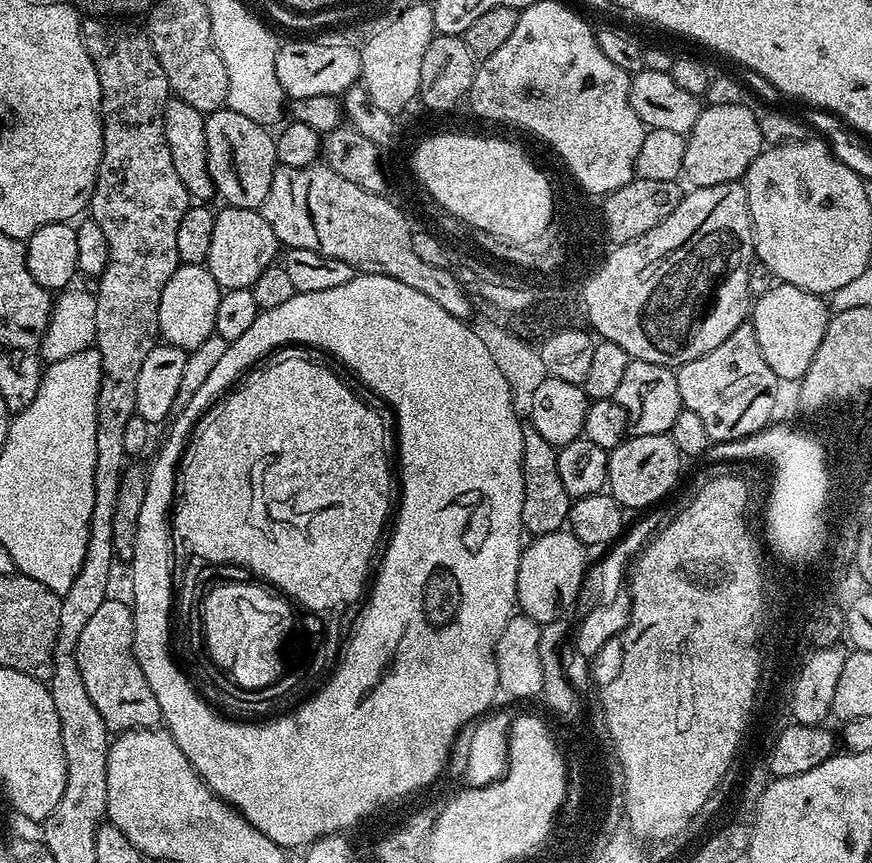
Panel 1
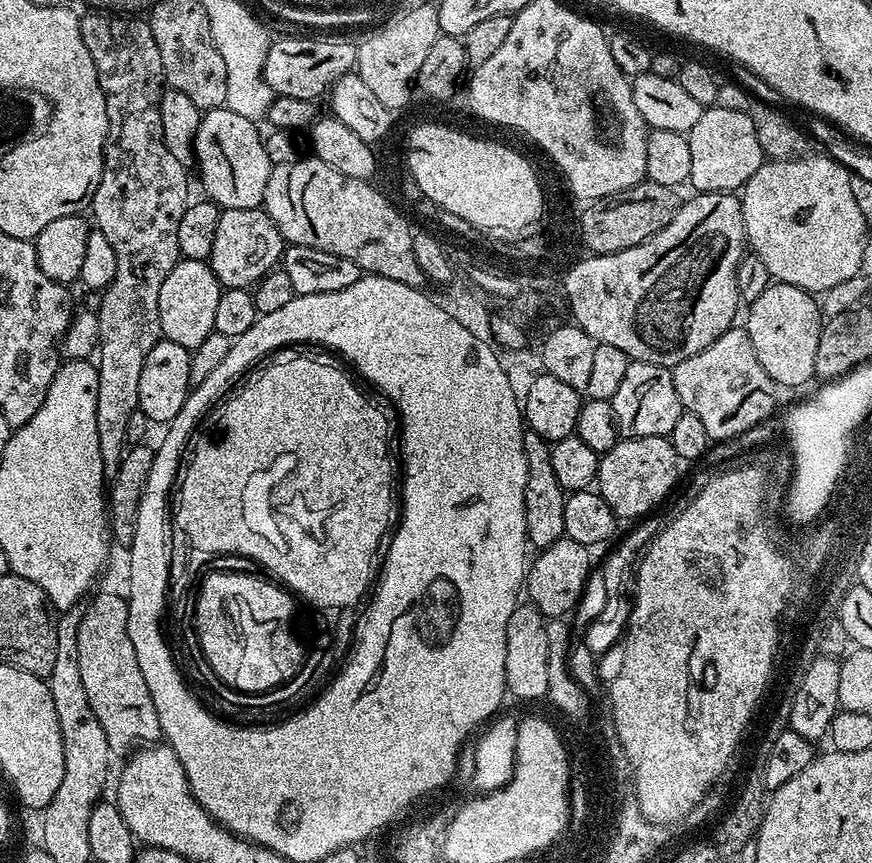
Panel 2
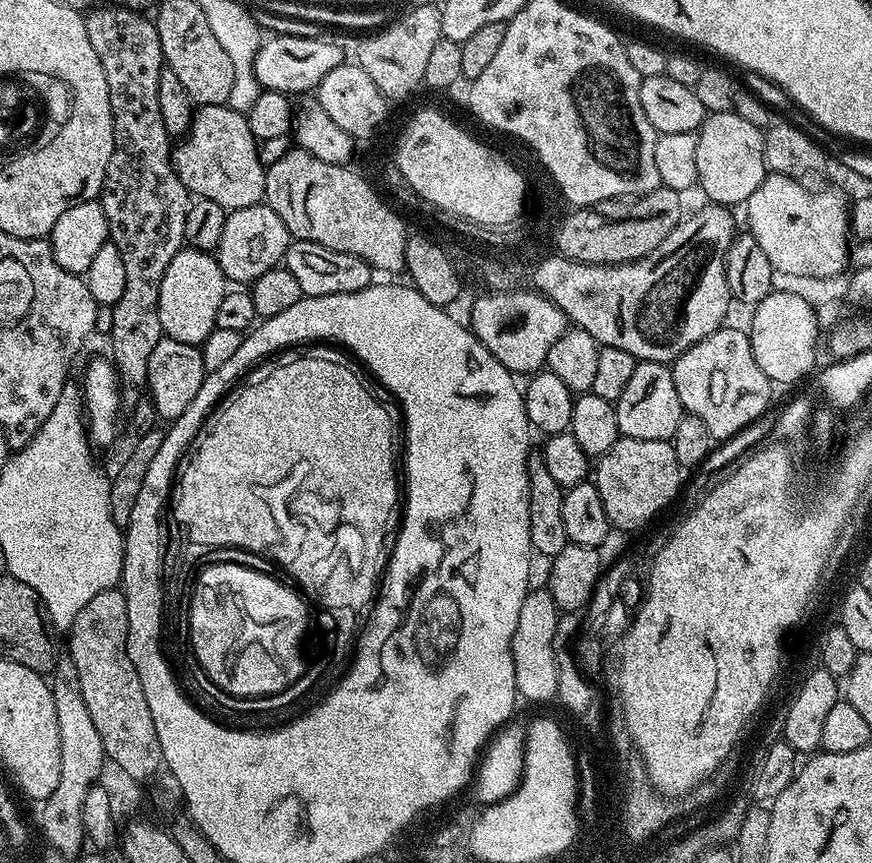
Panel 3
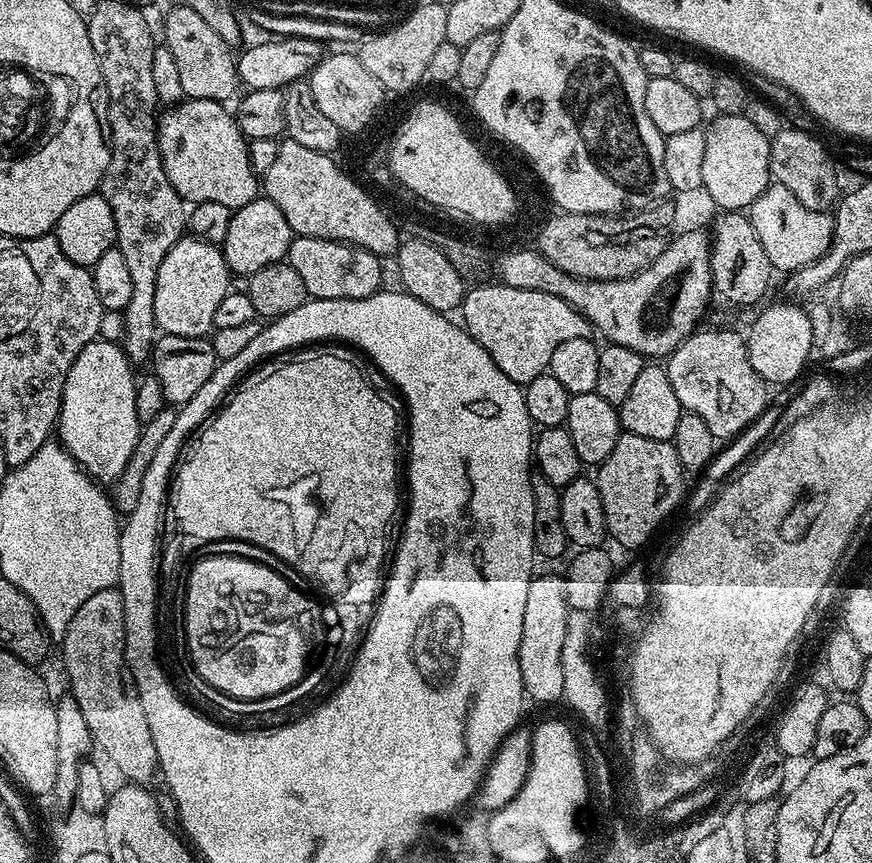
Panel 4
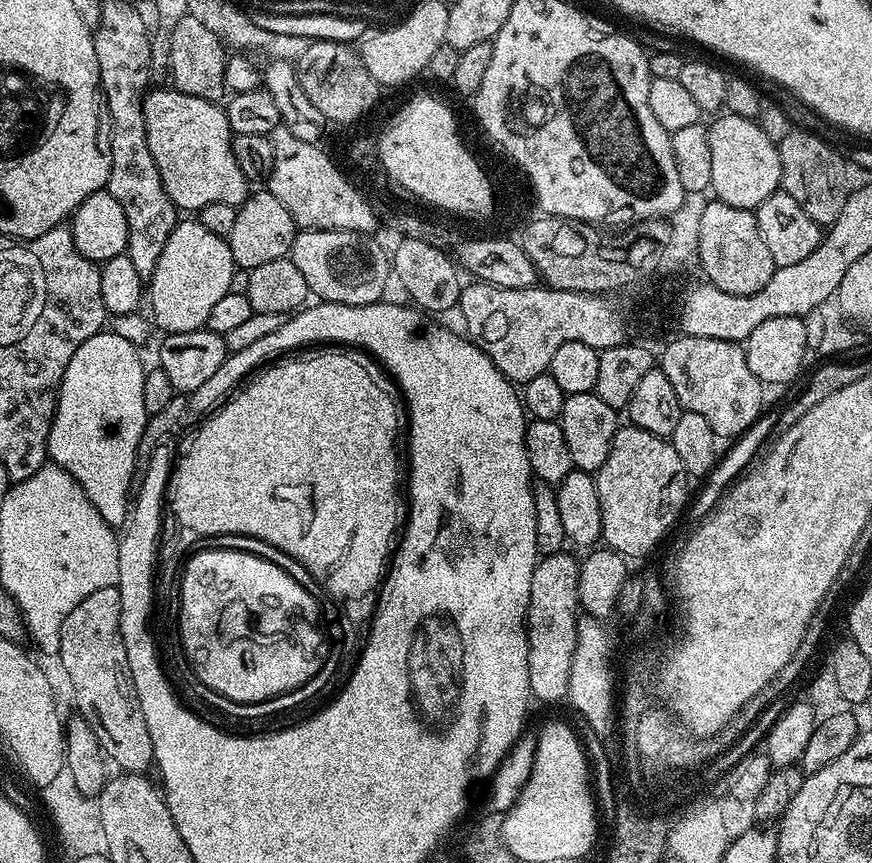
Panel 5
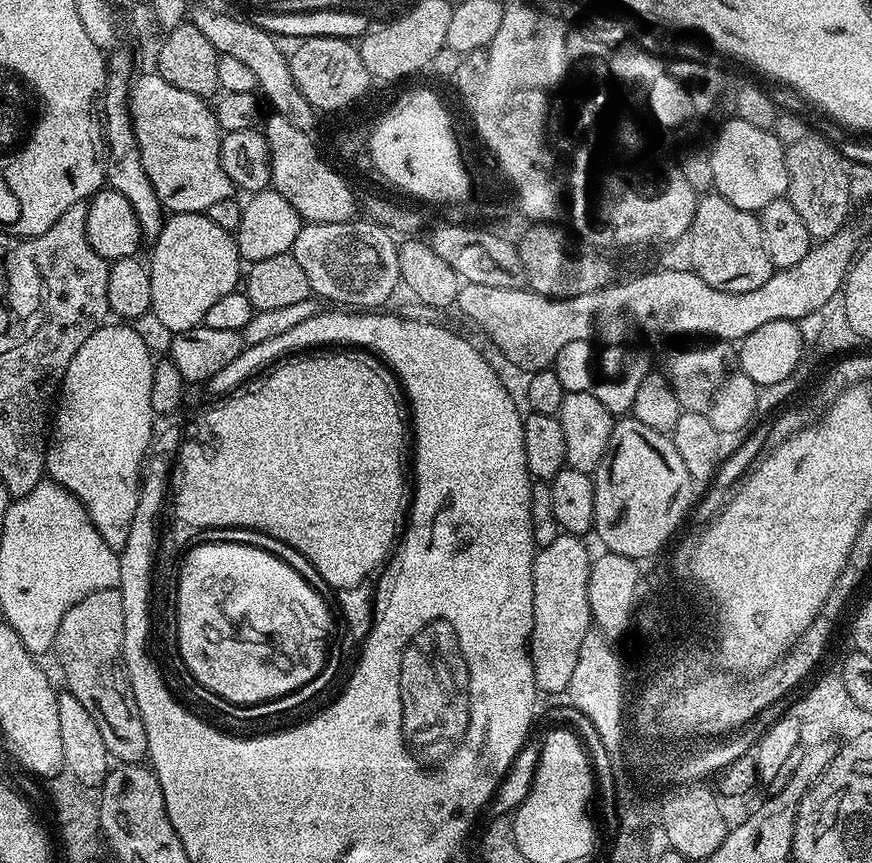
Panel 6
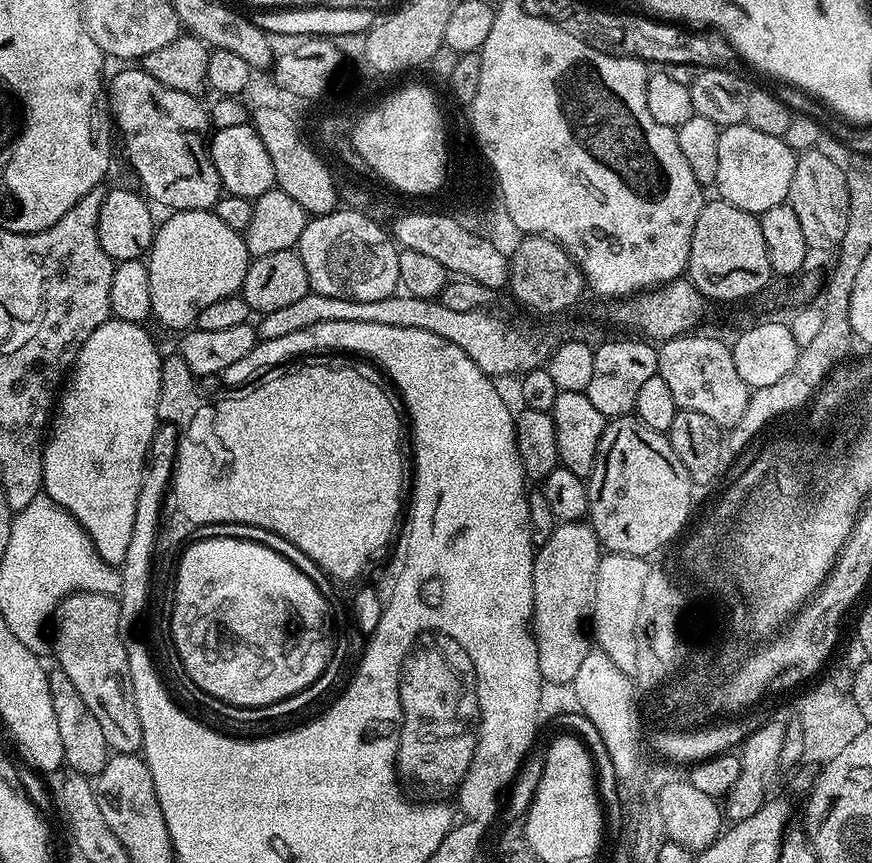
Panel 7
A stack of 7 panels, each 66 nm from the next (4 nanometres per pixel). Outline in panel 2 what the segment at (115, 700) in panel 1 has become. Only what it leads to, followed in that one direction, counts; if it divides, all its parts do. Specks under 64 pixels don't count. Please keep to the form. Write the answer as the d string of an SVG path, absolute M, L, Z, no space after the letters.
M100 592L90 600L87 601L88 609L85 607L80 614L78 670L82 673L86 698L90 698L90 710L94 710L94 718L98 718L98 723L102 725L110 750L113 754L128 754L141 746L151 746L161 739L158 710L154 710L154 698L150 698L146 678L142 678L142 669L139 668L138 658L134 655L134 642L130 642L127 599L121 593L119 596L116 592Z

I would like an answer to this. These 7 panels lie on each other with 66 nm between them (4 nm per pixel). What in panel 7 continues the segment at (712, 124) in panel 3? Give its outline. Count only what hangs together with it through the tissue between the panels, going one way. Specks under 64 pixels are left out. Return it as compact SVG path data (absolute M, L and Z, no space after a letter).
M746 122L730 125L720 133L715 191L720 191L719 199L738 206L738 210L757 214L770 210L787 201L796 157L797 153L779 136L762 134Z

